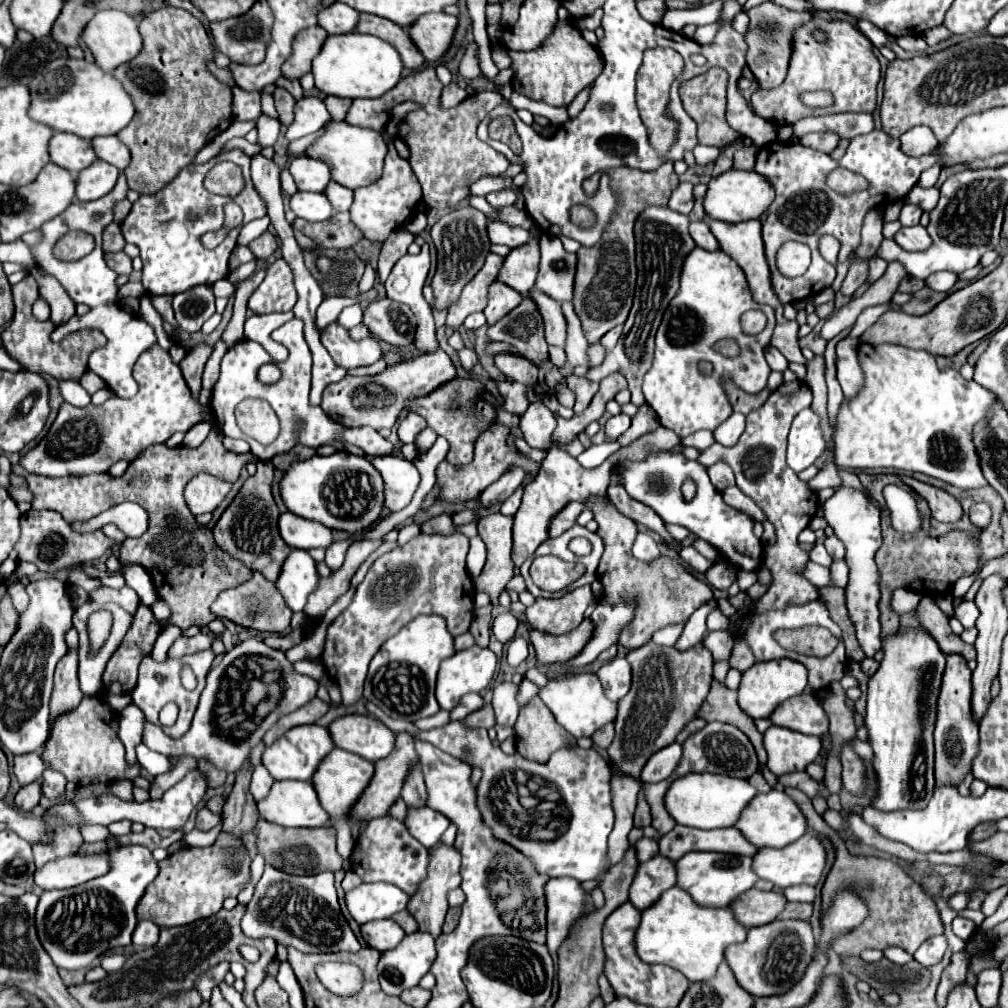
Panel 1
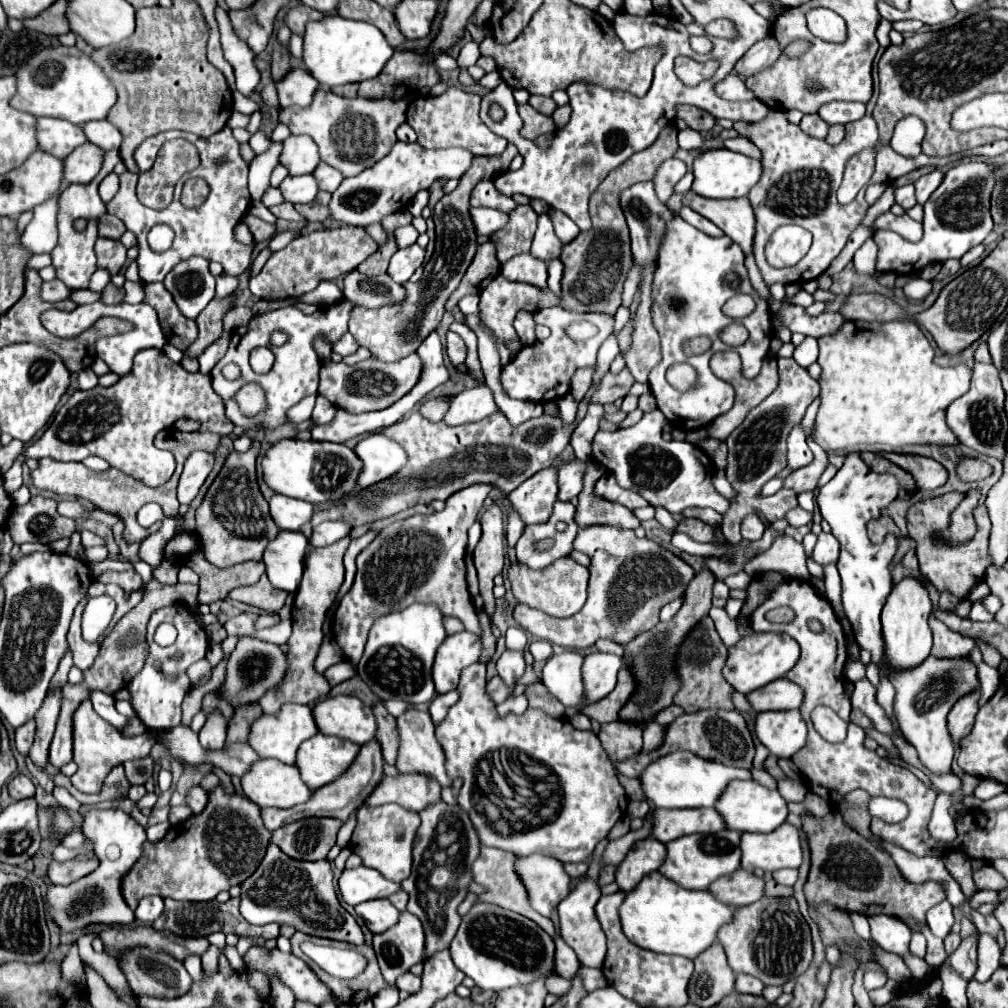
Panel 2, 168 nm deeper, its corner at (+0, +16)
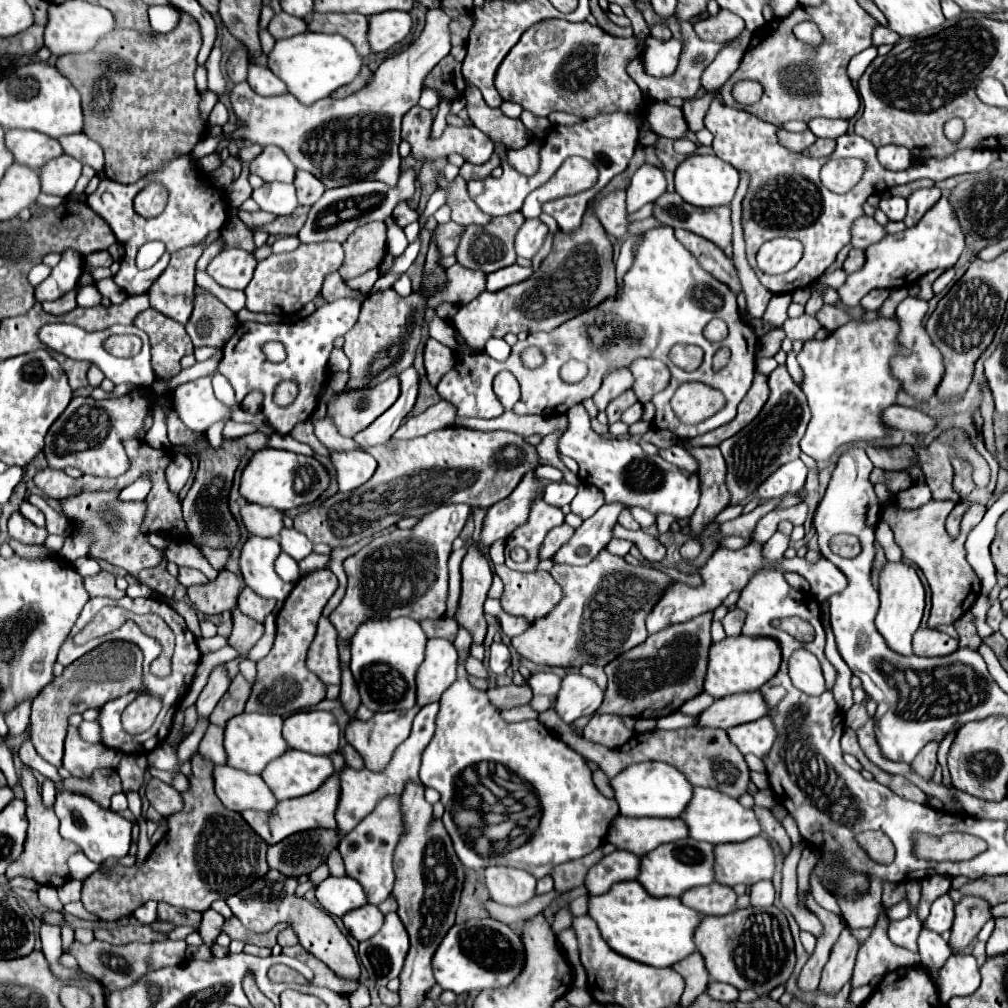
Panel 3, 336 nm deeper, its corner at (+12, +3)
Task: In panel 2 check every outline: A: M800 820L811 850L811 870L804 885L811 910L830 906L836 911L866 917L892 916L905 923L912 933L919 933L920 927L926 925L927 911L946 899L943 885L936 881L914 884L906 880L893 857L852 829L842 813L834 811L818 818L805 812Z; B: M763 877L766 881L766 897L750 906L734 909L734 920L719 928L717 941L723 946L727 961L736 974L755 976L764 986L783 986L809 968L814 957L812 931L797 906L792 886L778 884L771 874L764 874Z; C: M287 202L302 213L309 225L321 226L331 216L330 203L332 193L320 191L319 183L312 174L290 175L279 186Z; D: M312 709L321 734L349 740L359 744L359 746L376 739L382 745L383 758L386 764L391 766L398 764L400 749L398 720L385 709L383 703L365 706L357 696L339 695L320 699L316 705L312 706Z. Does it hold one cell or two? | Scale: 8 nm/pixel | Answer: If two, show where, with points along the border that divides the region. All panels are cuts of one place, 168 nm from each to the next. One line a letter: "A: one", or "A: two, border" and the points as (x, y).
A: one
B: two, border (766, 897), (780, 898), (793, 897)
C: two, border (319, 190), (308, 203), (296, 203), (294, 205)
D: two, border (372, 706), (371, 708), (377, 721), (375, 738)

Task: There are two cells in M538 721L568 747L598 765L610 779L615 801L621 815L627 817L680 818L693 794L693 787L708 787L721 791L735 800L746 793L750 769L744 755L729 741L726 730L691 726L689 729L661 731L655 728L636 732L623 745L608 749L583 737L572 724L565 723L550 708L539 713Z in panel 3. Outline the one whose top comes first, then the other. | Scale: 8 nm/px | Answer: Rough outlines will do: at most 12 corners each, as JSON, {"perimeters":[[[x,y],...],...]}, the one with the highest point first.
{"perimeters":[[[553,707],[538,721],[608,779],[663,762],[740,800],[750,783],[726,730],[636,732],[609,750]],[[663,762],[609,781],[621,815],[680,818],[691,783]]]}

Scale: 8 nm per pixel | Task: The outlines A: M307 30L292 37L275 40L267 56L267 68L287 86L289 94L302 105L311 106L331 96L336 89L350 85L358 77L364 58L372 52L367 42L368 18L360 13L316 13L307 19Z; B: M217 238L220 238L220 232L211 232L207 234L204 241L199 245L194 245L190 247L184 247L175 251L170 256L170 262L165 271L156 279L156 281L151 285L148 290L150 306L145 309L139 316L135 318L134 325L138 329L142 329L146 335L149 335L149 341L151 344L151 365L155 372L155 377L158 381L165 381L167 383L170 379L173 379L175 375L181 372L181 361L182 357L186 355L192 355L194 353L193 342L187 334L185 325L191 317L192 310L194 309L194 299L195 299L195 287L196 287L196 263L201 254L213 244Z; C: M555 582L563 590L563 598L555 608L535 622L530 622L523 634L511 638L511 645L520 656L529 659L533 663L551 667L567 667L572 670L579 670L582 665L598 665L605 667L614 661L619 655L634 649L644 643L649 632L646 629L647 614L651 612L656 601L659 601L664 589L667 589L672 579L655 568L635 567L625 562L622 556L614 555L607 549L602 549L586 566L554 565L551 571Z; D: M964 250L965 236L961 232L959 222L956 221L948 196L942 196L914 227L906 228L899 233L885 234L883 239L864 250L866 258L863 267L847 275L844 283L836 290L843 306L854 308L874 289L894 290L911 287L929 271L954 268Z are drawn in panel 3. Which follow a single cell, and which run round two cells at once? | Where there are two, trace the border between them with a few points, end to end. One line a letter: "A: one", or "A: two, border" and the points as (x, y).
A: two, border (308, 30), (342, 35), (363, 58)
B: two, border (150, 306), (171, 319), (177, 320), (184, 326)
C: one
D: one

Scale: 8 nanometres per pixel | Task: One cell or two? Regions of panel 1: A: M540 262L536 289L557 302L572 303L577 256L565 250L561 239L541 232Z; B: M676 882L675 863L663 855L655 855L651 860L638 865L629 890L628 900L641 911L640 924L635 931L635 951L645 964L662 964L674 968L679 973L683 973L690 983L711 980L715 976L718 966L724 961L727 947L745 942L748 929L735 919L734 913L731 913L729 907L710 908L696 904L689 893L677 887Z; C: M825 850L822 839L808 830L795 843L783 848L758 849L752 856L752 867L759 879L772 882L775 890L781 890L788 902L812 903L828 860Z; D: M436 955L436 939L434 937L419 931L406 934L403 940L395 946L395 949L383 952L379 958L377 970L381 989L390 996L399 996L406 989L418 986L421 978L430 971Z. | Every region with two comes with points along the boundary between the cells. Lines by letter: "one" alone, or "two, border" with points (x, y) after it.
A: one
B: two, border (675, 885), (668, 888), (650, 906), (645, 907), (641, 911)
C: two, border (816, 887), (801, 883), (790, 885), (781, 890)
D: one

